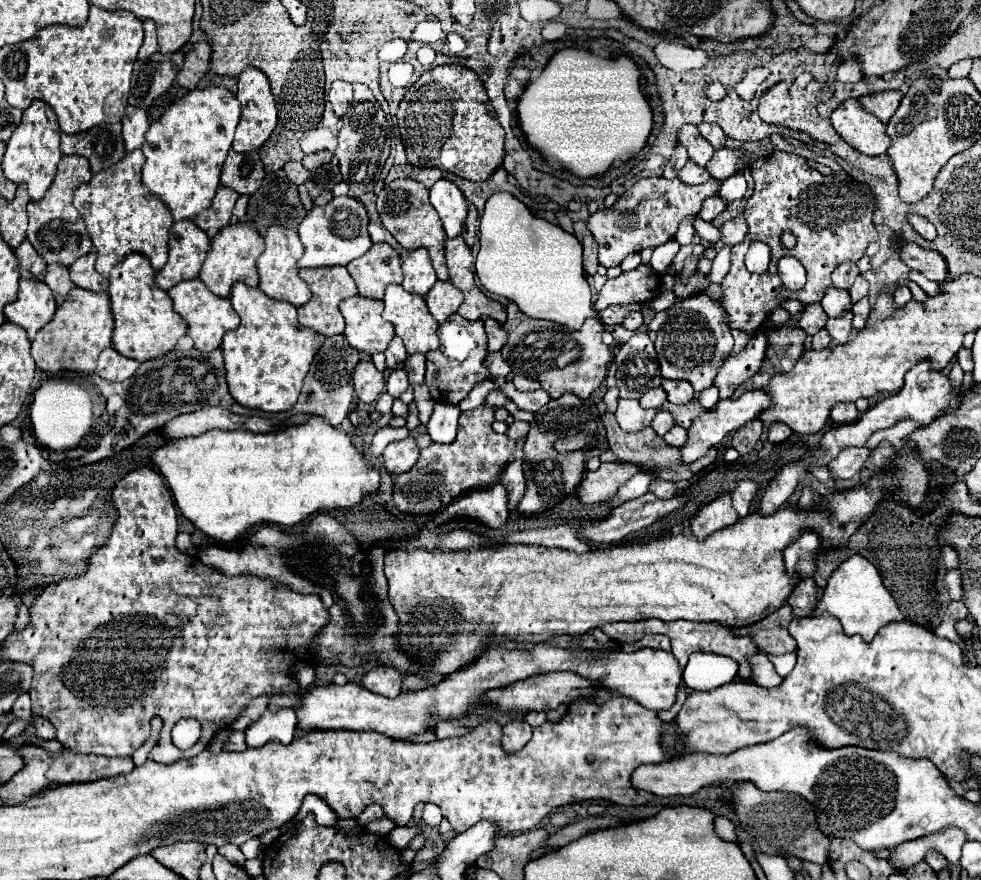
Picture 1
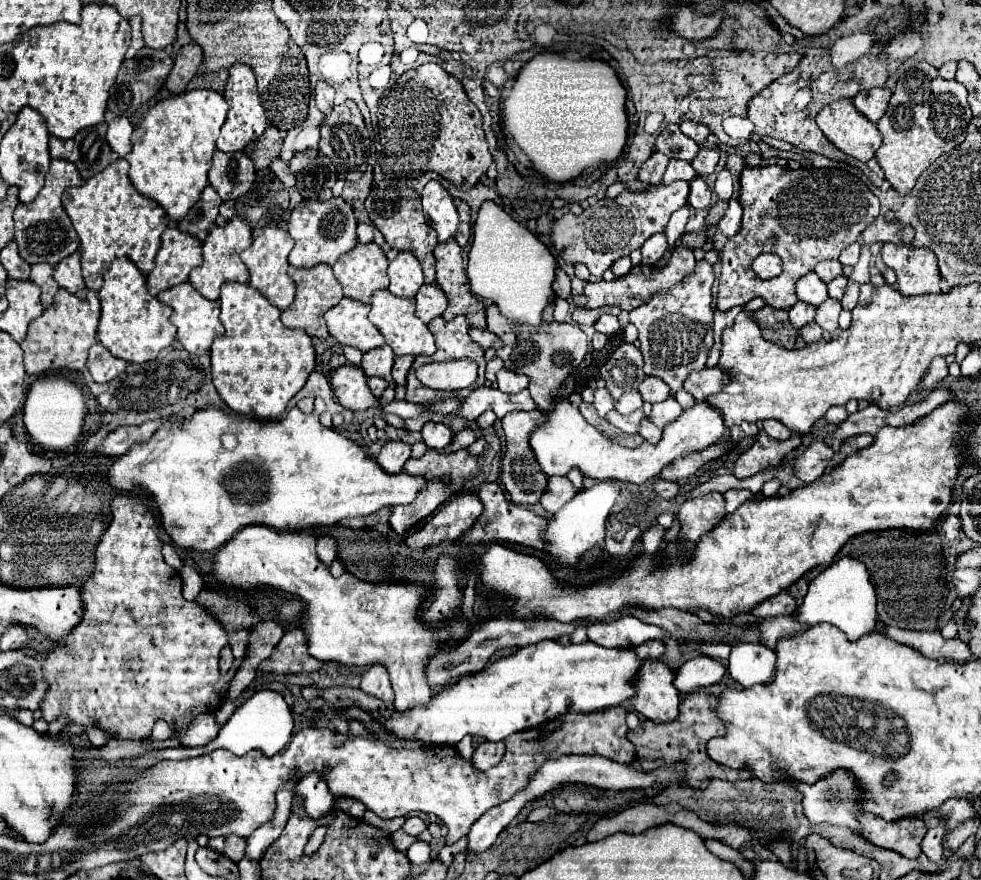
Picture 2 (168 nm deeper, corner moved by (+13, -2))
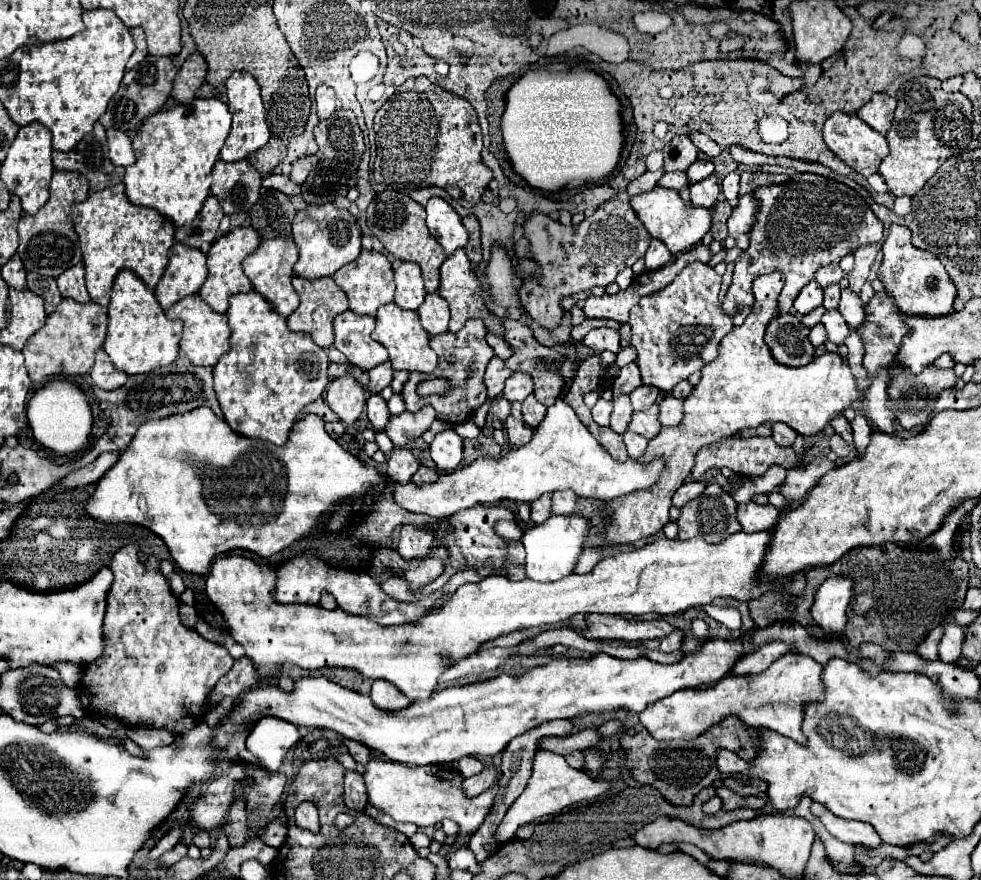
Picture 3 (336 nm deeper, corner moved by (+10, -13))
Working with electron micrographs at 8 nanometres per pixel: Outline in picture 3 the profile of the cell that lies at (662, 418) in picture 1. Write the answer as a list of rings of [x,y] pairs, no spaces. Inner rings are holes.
[[[666,394],[660,402],[660,424],[662,426],[678,426],[682,420],[682,400]]]

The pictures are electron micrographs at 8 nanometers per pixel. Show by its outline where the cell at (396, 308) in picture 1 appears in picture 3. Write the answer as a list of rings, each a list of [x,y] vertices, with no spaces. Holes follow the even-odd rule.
[[[386,304],[378,308],[376,314],[376,328],[372,332],[372,338],[380,342],[390,352],[390,362],[394,370],[406,370],[406,372],[424,372],[432,374],[436,368],[436,352],[430,348],[428,340],[430,336],[420,324],[420,318],[416,312],[402,310],[396,304]]]

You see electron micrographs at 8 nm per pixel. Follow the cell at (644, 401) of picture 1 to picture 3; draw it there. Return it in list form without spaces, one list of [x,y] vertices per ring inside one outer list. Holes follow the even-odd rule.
[[[620,394],[618,398],[614,398],[614,410],[610,416],[610,428],[614,432],[624,432],[630,424],[630,416],[632,416],[632,404],[630,398],[626,394]]]

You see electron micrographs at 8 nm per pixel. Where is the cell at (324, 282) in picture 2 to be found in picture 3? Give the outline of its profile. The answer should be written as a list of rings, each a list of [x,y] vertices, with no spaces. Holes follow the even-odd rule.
[[[300,276],[292,278],[292,286],[300,296],[300,306],[288,316],[288,328],[294,332],[308,332],[312,340],[320,348],[330,348],[334,344],[334,328],[332,320],[336,314],[348,310],[348,298],[344,290],[332,278],[318,278],[318,280],[304,280]]]

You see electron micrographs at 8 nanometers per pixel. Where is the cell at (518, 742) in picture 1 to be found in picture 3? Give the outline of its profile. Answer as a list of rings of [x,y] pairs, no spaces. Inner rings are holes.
[[[490,766],[490,768],[484,768],[480,774],[472,776],[472,778],[466,778],[462,782],[462,790],[468,798],[474,798],[478,794],[482,794],[484,790],[488,790],[496,780],[496,770]]]

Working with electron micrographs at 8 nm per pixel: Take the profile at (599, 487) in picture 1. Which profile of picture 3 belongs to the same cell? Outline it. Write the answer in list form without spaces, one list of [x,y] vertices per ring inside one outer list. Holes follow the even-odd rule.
[[[544,494],[542,498],[536,498],[530,504],[530,518],[534,524],[542,524],[546,518],[550,518],[550,500],[552,500],[552,496]]]

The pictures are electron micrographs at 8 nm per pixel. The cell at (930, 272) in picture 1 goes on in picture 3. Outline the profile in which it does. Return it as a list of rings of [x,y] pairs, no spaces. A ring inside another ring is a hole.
[[[892,224],[888,228],[888,236],[882,244],[884,260],[878,272],[878,280],[884,284],[888,292],[894,294],[896,304],[900,312],[904,314],[926,314],[926,316],[940,316],[940,314],[950,314],[954,308],[954,298],[956,298],[956,286],[948,278],[944,266],[940,260],[920,248],[914,248],[910,242],[910,230],[906,226],[896,226]]]

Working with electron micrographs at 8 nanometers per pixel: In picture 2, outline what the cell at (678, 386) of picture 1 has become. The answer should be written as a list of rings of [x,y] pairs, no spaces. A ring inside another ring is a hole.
[[[645,377],[645,381],[639,385],[639,393],[643,397],[643,401],[649,401],[649,403],[659,403],[663,399],[669,397],[669,387],[661,381],[661,379],[655,379],[655,377]]]

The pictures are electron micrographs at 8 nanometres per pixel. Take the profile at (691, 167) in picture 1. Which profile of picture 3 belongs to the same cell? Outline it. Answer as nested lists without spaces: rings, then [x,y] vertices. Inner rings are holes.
[[[666,172],[666,174],[658,180],[658,184],[664,186],[664,188],[682,190],[684,186],[688,186],[688,178],[686,178],[686,172]]]

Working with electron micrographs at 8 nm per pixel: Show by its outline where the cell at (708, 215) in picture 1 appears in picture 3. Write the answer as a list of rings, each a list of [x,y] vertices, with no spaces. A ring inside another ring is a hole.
[[[712,174],[710,178],[706,178],[698,184],[690,184],[690,200],[696,206],[712,208],[718,200],[718,194],[720,194],[720,186],[716,180],[716,174]]]

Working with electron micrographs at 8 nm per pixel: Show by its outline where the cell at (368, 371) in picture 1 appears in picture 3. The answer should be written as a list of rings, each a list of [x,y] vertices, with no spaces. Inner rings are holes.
[[[344,374],[332,380],[326,390],[326,402],[330,410],[346,424],[352,424],[358,420],[358,416],[364,410],[366,396],[368,392],[350,374]]]

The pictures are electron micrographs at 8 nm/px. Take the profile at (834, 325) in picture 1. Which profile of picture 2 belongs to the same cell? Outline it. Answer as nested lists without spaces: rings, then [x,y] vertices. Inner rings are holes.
[[[827,299],[823,305],[817,307],[815,323],[827,333],[835,333],[839,329],[839,325],[837,325],[839,313],[841,313],[841,303],[835,299]]]

